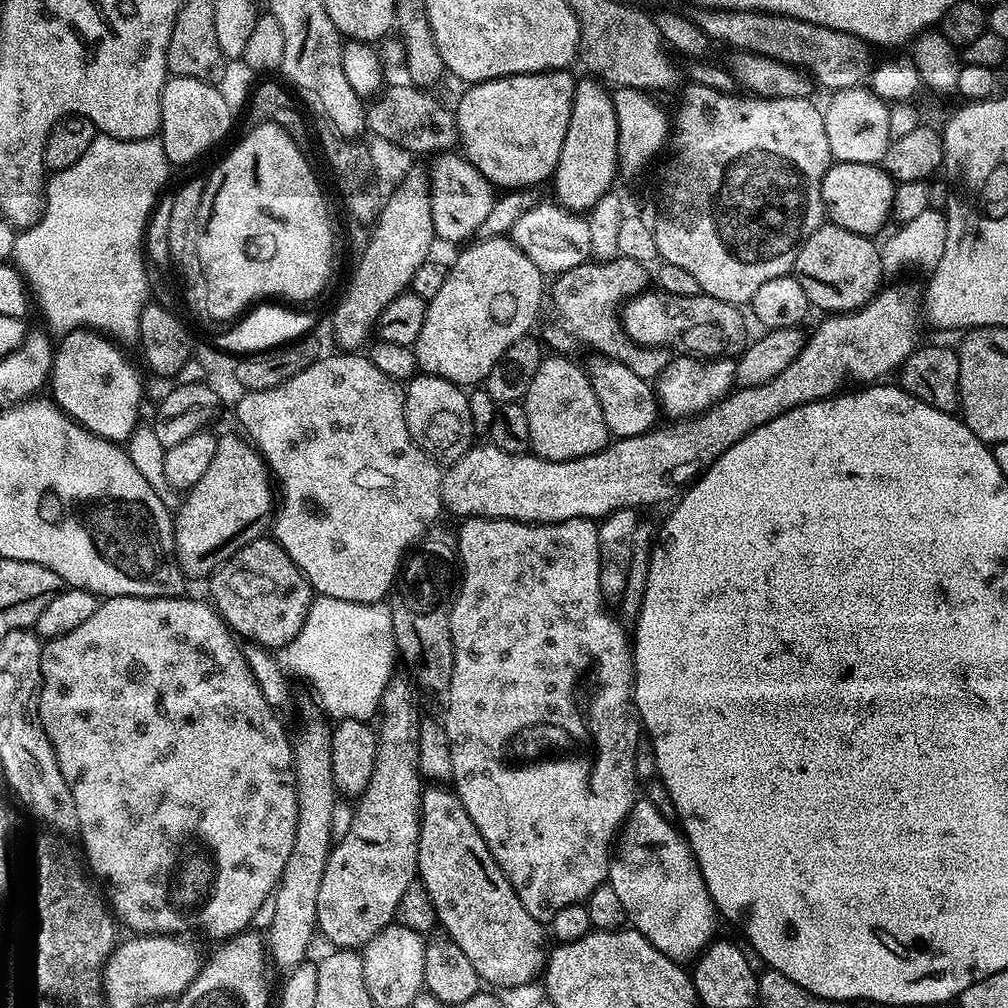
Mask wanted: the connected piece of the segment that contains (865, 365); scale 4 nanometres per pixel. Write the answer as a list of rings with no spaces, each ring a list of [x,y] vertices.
[[[881,287],[868,303],[857,308],[855,312],[841,312],[824,318],[817,326],[816,333],[805,339],[804,348],[798,354],[798,358],[794,358],[794,362],[790,362],[790,366],[786,366],[782,374],[770,378],[770,382],[762,382],[762,386],[749,388],[737,387],[713,408],[673,423],[676,425],[669,432],[651,430],[641,436],[617,439],[609,443],[604,451],[595,452],[593,456],[579,456],[577,460],[543,460],[535,454],[519,456],[504,452],[495,446],[473,446],[463,458],[443,473],[443,507],[447,511],[449,508],[454,515],[460,516],[459,518],[493,516],[499,520],[559,524],[561,520],[603,518],[619,508],[639,509],[640,504],[656,504],[659,500],[668,499],[671,501],[681,489],[691,485],[697,477],[707,472],[708,467],[722,453],[730,450],[730,446],[746,438],[746,434],[758,430],[758,426],[766,426],[766,422],[800,408],[803,404],[827,400],[828,397],[847,389],[851,385],[848,384],[851,380],[856,386],[871,386],[888,378],[892,371],[893,375],[903,368],[904,363],[912,357],[912,353],[918,347],[916,327],[920,324],[920,312],[922,316],[921,301],[920,304],[916,301],[916,296],[910,289]]]

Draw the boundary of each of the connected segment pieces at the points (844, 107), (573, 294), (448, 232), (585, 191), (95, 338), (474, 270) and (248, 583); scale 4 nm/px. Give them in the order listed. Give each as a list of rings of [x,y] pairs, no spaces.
[[[864,86],[842,88],[831,93],[832,101],[823,109],[826,142],[830,142],[832,159],[836,162],[880,164],[890,143],[889,105],[870,94]]]
[[[621,255],[614,260],[585,262],[555,277],[556,285],[550,288],[550,304],[552,300],[569,333],[596,332],[596,328],[600,328],[600,320],[612,320],[608,312],[620,312],[625,301],[645,291],[647,284],[644,283],[648,276],[650,280],[648,272],[645,265],[630,262],[630,258]]]
[[[440,154],[430,167],[430,195],[434,230],[442,241],[456,244],[459,240],[468,242],[479,233],[482,222],[490,215],[494,199],[493,185],[472,165],[467,158],[458,154]]]
[[[599,79],[576,80],[576,91],[572,94],[572,117],[566,130],[566,138],[562,142],[562,154],[556,163],[554,181],[556,180],[556,196],[565,208],[573,211],[590,210],[613,187],[612,179],[618,176],[616,151],[618,150],[618,118],[615,116],[613,93]]]
[[[76,326],[65,331],[64,336],[54,348],[52,371],[50,377],[51,399],[57,408],[71,416],[77,424],[81,424],[88,432],[113,442],[127,441],[132,432],[141,423],[140,403],[144,400],[144,380],[140,372],[128,361],[128,356],[115,344],[115,339],[107,335],[99,336],[99,331],[89,330],[84,326]]]
[[[504,236],[477,239],[448,268],[448,280],[442,282],[442,290],[427,301],[426,318],[422,322],[422,334],[414,345],[416,367],[421,373],[440,376],[451,384],[476,386],[487,381],[490,370],[506,354],[514,342],[529,335],[536,324],[540,303],[546,300],[545,273],[530,260],[517,244]]]
[[[264,539],[251,540],[211,573],[211,603],[237,637],[245,636],[261,648],[284,650],[306,622],[314,589],[284,547],[275,539]]]

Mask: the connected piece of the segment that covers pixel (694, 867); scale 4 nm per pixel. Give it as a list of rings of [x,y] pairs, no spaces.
[[[647,798],[637,799],[633,804],[608,865],[607,883],[612,884],[618,893],[631,927],[641,932],[662,954],[674,961],[684,962],[687,956],[695,957],[708,947],[714,936],[712,931],[716,928],[718,913],[702,878],[700,863],[692,855],[688,841],[678,831],[677,825],[673,821],[672,825],[659,811],[661,809]]]

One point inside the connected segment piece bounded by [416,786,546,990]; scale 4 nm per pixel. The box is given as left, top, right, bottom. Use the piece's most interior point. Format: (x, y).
(474, 901)

